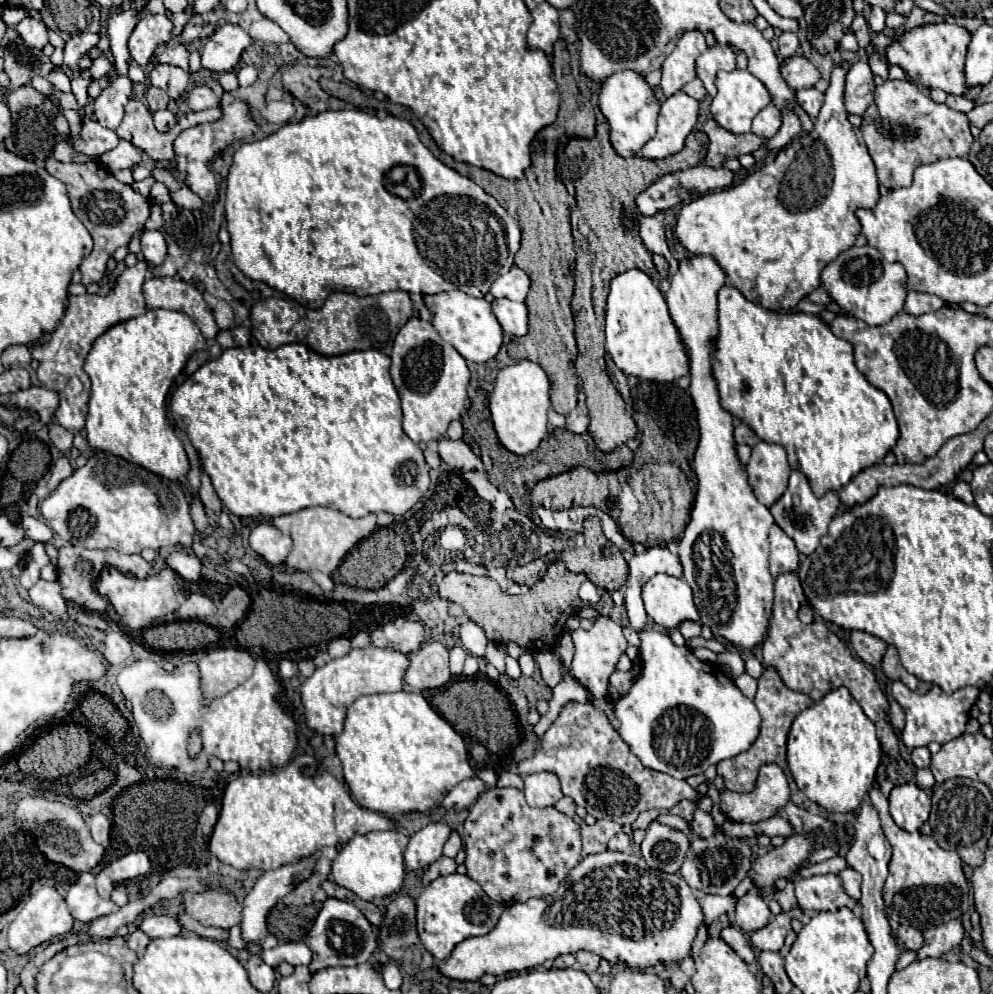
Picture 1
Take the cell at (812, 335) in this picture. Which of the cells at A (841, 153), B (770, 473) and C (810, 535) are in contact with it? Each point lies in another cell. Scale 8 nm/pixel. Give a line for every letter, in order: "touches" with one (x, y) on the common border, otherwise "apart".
A: touches (755, 302)
B: touches (784, 450)
C: touches (810, 485)

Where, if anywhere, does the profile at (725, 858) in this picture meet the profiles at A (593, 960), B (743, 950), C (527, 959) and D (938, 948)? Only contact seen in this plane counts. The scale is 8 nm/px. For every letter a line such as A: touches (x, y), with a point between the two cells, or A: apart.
A: apart
B: apart
C: touches (686, 882)
D: apart

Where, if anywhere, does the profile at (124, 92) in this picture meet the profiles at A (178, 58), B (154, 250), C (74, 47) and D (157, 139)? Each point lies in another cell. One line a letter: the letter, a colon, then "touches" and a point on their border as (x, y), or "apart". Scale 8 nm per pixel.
A: apart
B: apart
C: apart
D: touches (123, 114)

